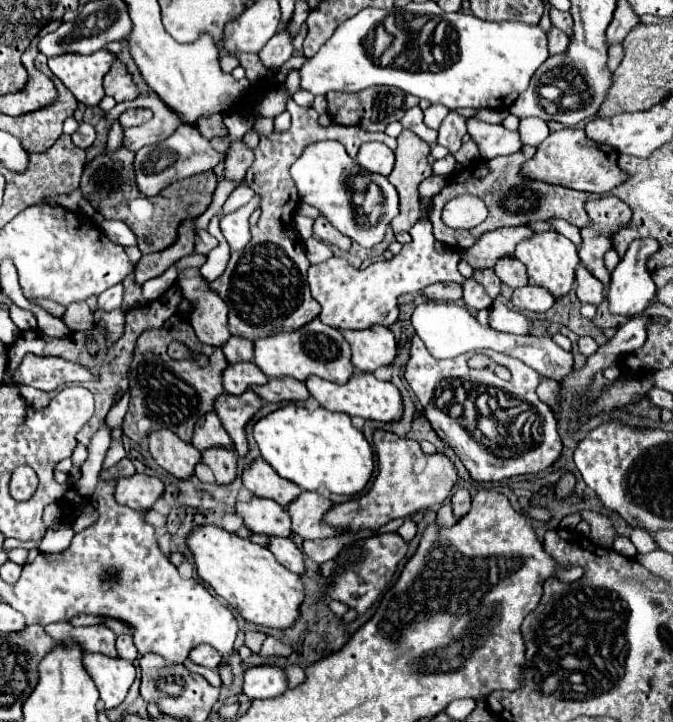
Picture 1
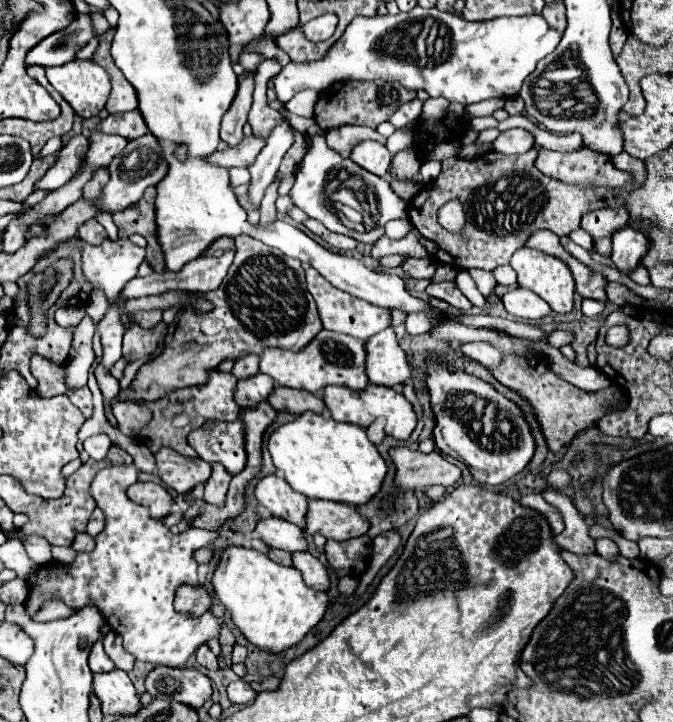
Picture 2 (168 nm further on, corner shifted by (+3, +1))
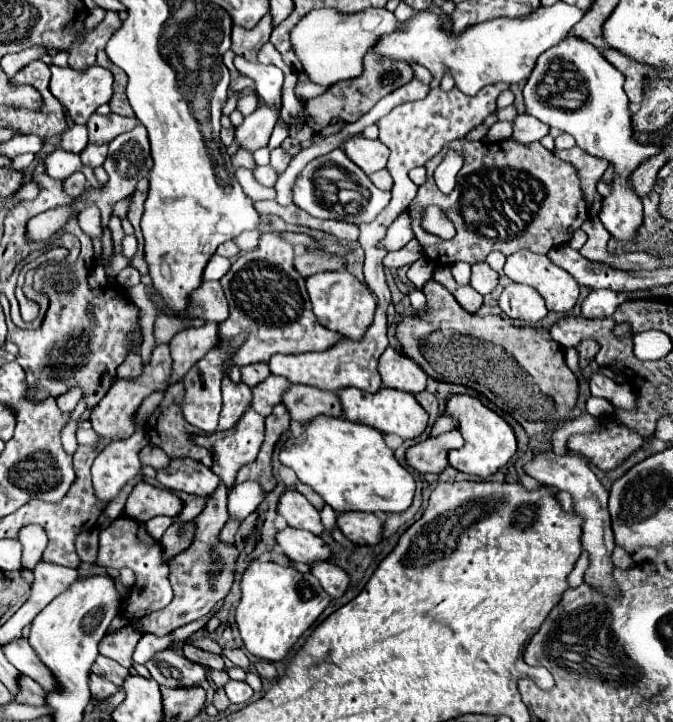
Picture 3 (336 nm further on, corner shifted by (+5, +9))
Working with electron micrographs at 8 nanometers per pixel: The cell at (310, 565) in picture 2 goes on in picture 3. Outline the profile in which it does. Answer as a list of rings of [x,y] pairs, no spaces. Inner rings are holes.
[[[313,562],[311,574],[321,582],[323,590],[331,598],[339,598],[349,584],[349,576],[339,566],[335,566],[331,562]]]

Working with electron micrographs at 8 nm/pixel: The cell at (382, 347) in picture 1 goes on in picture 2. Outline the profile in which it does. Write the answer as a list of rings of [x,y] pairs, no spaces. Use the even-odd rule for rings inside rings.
[[[385,328],[377,336],[371,336],[367,348],[367,376],[377,386],[405,386],[411,380],[411,368],[405,352],[397,344],[393,328]]]

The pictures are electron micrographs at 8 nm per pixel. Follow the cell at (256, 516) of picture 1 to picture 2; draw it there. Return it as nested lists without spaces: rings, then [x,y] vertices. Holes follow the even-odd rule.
[[[265,518],[257,524],[257,530],[255,530],[261,540],[271,546],[271,548],[279,548],[279,550],[285,550],[285,552],[305,552],[309,548],[307,540],[305,540],[305,534],[301,528],[297,528],[295,524],[287,522],[287,520],[281,520],[281,518]]]

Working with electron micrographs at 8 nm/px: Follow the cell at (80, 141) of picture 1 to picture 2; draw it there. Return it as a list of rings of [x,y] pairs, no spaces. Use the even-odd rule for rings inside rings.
[[[73,136],[65,148],[59,150],[57,154],[57,162],[47,170],[47,174],[35,184],[35,190],[45,190],[45,192],[51,192],[51,190],[57,190],[61,188],[65,182],[69,182],[79,166],[81,166],[81,160],[85,156],[89,148],[89,142],[85,136]]]

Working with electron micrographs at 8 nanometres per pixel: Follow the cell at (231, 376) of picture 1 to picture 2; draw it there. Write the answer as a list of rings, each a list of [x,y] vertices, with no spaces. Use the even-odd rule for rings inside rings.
[[[257,374],[247,380],[239,380],[235,390],[235,402],[239,404],[241,410],[255,408],[259,402],[269,398],[273,388],[275,388],[275,382],[267,374]]]

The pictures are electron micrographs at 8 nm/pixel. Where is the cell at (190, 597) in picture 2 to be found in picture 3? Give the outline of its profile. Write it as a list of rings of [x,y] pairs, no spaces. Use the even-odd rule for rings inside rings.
[[[219,484],[215,488],[215,492],[207,496],[207,504],[205,504],[203,512],[195,518],[195,522],[197,522],[195,542],[185,552],[177,554],[171,560],[169,580],[171,580],[171,586],[173,586],[173,592],[175,592],[173,602],[167,608],[163,608],[159,612],[153,612],[151,616],[139,620],[137,624],[131,624],[135,630],[153,632],[157,636],[165,636],[165,634],[169,634],[171,630],[175,630],[175,628],[179,628],[183,624],[189,624],[193,620],[203,618],[221,598],[227,596],[227,592],[229,592],[229,588],[233,584],[233,570],[235,570],[233,564],[235,564],[235,556],[237,556],[235,546],[223,546],[217,540],[219,530],[229,520],[227,494],[229,494],[227,486]]]

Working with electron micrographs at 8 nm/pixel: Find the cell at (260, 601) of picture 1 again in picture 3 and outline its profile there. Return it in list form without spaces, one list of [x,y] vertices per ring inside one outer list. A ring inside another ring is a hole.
[[[251,560],[241,576],[241,600],[235,608],[235,620],[245,642],[245,648],[267,662],[275,662],[287,656],[297,638],[309,630],[309,626],[327,608],[331,598],[323,592],[315,576],[299,574],[295,568],[281,566],[277,562]]]

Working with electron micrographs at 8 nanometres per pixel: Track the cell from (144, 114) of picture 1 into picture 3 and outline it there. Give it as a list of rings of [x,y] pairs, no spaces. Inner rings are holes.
[[[115,112],[107,114],[107,116],[99,116],[93,114],[87,122],[87,130],[89,130],[89,140],[93,144],[107,144],[111,142],[115,136],[119,136],[121,132],[129,132],[137,126],[135,118],[129,116],[119,116]]]

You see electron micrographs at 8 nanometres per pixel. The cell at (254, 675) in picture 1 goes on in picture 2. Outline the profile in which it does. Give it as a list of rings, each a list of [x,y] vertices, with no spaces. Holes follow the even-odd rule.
[[[235,680],[227,686],[227,698],[231,704],[249,704],[255,700],[255,692],[247,680]]]

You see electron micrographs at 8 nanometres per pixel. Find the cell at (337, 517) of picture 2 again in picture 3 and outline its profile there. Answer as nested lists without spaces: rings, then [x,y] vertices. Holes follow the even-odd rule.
[[[337,512],[337,528],[355,544],[371,546],[381,538],[381,516],[371,512]]]

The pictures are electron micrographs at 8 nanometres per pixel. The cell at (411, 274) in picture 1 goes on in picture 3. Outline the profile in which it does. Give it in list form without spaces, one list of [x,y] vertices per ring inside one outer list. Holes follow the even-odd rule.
[[[347,270],[317,272],[317,274],[309,276],[307,292],[309,292],[311,304],[313,304],[313,314],[317,316],[317,320],[325,328],[335,330],[343,336],[349,336],[349,338],[363,336],[363,332],[367,330],[367,326],[371,324],[371,320],[375,316],[375,306],[377,306],[375,296],[369,292],[369,288],[363,282],[359,282]]]

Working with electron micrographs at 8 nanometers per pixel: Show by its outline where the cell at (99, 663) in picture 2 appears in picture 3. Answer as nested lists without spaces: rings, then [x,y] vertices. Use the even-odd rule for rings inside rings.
[[[97,656],[97,660],[95,660],[95,664],[91,666],[91,672],[93,674],[97,674],[97,676],[103,676],[103,678],[107,678],[107,680],[111,680],[113,684],[117,684],[117,686],[121,686],[121,682],[123,682],[123,676],[127,676],[129,674],[129,670],[127,668],[123,668],[121,664],[117,664],[115,660],[111,660],[111,658],[105,658],[105,656]]]

